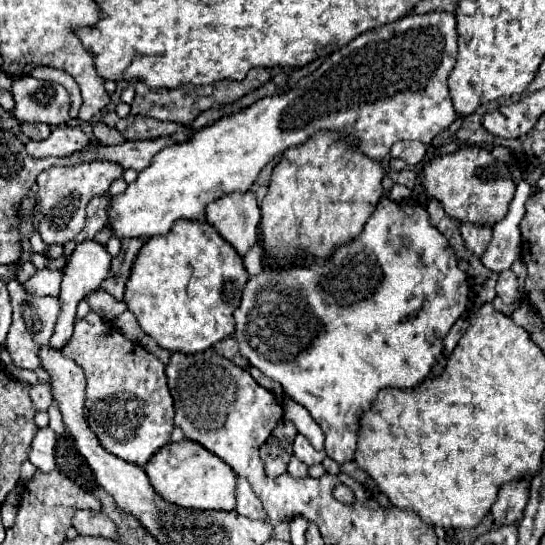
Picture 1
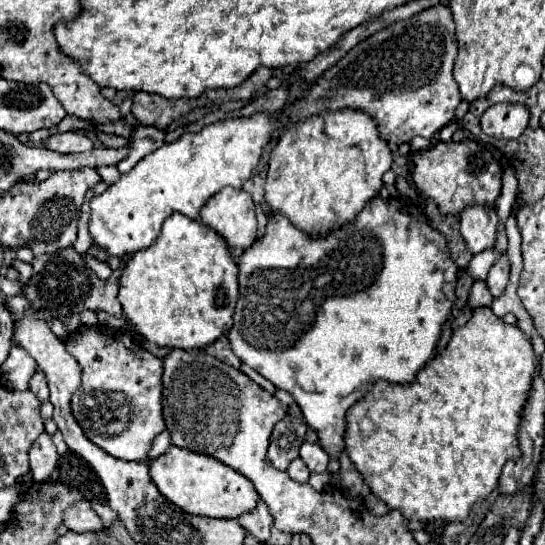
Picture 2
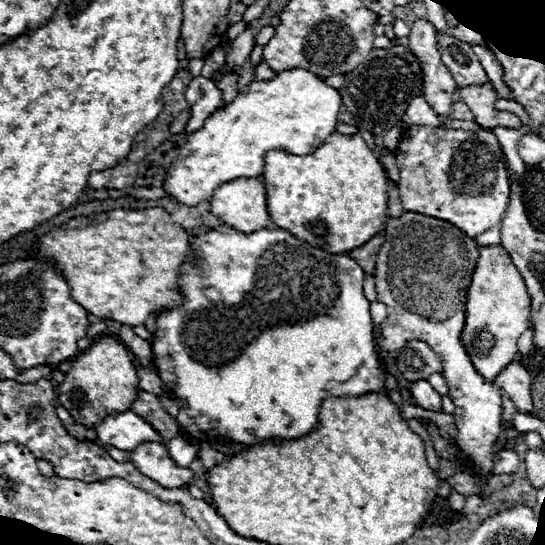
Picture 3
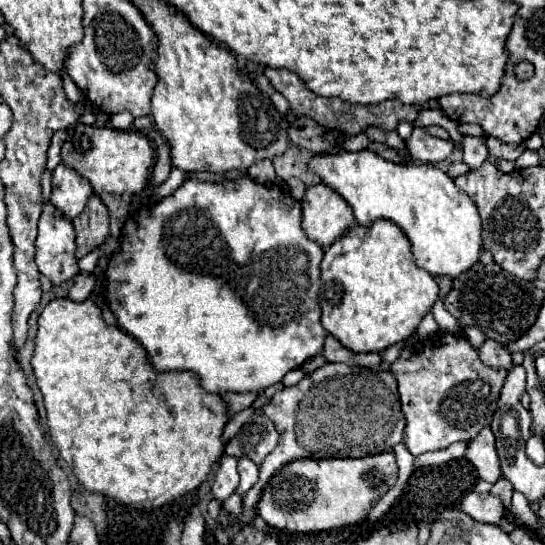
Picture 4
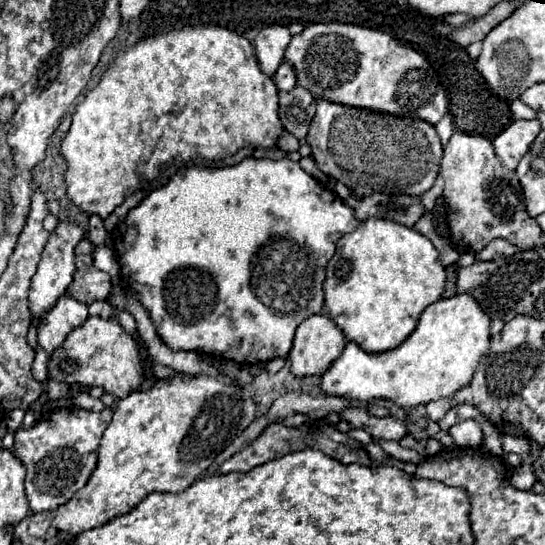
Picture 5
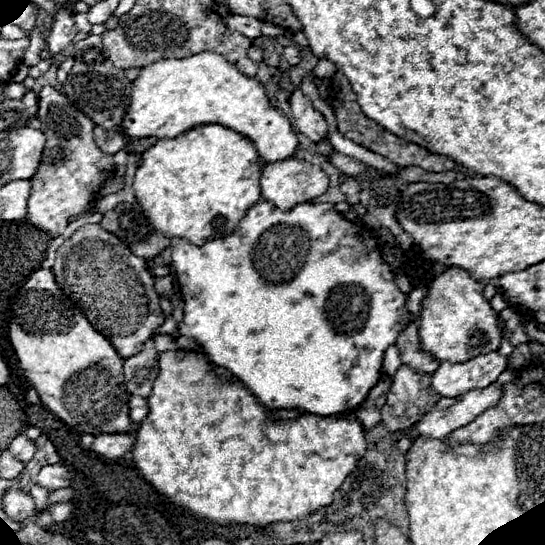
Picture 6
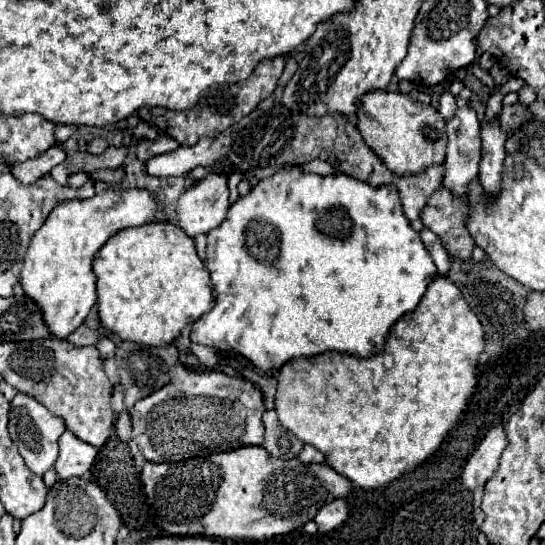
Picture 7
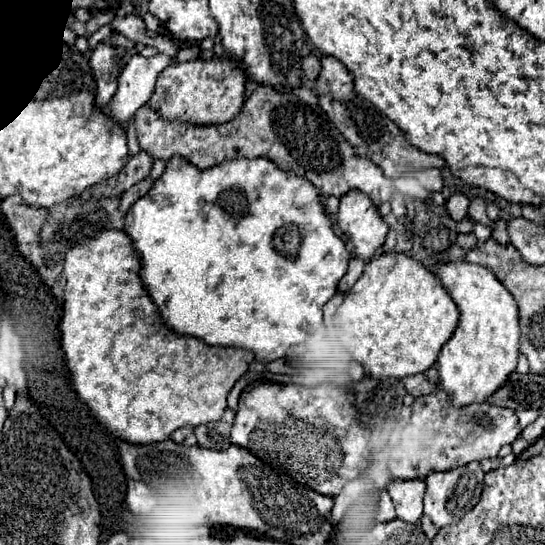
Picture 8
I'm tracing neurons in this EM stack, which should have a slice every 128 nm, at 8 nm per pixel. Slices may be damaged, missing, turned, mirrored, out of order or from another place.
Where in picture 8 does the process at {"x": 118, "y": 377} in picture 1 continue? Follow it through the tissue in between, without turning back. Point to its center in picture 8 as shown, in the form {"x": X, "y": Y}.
{"x": 437, "y": 437}

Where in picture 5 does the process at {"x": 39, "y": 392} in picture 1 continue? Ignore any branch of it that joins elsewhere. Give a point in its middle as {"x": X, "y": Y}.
{"x": 497, "y": 248}

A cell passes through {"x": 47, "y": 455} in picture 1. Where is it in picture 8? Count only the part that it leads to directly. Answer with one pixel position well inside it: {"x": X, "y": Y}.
{"x": 406, "y": 496}

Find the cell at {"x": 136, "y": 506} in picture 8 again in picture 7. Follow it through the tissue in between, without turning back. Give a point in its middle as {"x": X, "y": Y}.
{"x": 329, "y": 518}

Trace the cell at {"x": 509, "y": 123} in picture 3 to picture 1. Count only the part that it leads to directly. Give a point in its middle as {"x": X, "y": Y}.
{"x": 34, "y": 317}

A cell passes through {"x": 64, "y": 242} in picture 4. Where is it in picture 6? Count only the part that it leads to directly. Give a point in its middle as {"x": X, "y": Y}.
{"x": 449, "y": 415}

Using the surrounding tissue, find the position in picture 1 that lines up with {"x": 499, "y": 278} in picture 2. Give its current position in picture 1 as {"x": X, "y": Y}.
{"x": 499, "y": 278}

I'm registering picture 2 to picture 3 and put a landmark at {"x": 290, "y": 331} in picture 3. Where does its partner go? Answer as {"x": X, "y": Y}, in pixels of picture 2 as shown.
{"x": 317, "y": 315}

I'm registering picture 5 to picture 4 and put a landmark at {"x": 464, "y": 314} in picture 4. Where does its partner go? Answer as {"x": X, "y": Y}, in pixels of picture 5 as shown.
{"x": 469, "y": 275}

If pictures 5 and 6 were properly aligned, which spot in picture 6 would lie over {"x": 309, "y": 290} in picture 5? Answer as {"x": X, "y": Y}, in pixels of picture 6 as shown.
{"x": 259, "y": 234}

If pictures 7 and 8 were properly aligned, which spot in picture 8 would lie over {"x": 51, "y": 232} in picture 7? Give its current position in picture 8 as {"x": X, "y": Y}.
{"x": 495, "y": 296}

